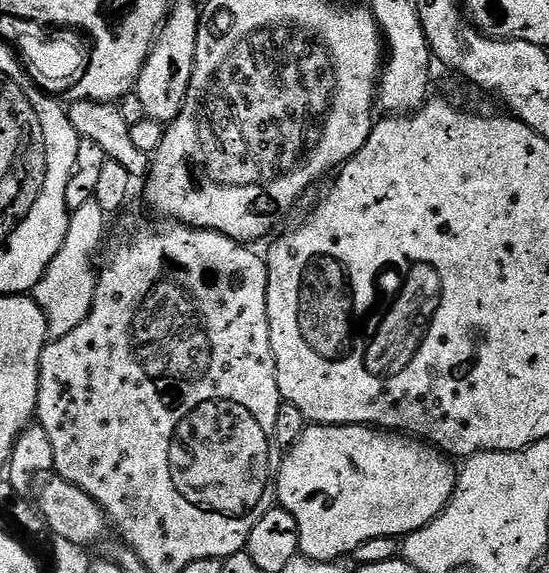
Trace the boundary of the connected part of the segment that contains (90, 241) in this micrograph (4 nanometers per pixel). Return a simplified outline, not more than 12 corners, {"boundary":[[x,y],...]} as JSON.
{"boundary":[[71,213],[59,257],[35,285],[48,338],[69,335],[95,302],[96,270],[66,257],[99,249],[108,214]]}

